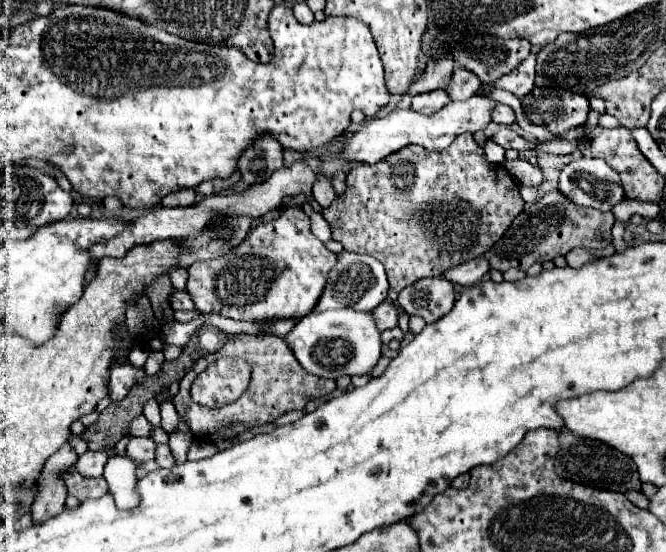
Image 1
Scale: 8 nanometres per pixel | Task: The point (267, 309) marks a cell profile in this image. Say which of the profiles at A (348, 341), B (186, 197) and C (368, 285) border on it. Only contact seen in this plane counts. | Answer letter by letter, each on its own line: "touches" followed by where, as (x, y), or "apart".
A: touches (305, 315)
B: apart
C: touches (326, 283)

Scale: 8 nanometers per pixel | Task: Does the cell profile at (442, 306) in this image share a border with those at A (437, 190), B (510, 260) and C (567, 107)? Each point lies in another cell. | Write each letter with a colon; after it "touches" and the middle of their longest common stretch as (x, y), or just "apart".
A: touches (415, 281)
B: apart
C: apart

